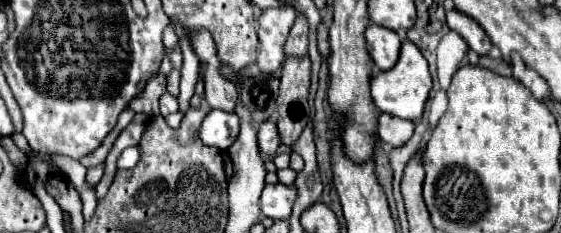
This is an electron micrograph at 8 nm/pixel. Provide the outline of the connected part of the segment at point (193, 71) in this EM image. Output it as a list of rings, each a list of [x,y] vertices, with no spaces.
[[[183,36],[179,44],[183,50],[183,70],[181,70],[181,94],[177,96],[177,100],[179,100],[179,112],[185,114],[189,110],[189,100],[195,94],[195,82],[199,78],[199,60],[191,50],[187,36]]]

